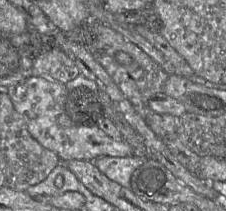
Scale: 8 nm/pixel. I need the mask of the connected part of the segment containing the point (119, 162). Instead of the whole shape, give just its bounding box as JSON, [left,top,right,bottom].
[93,154,147,189]

